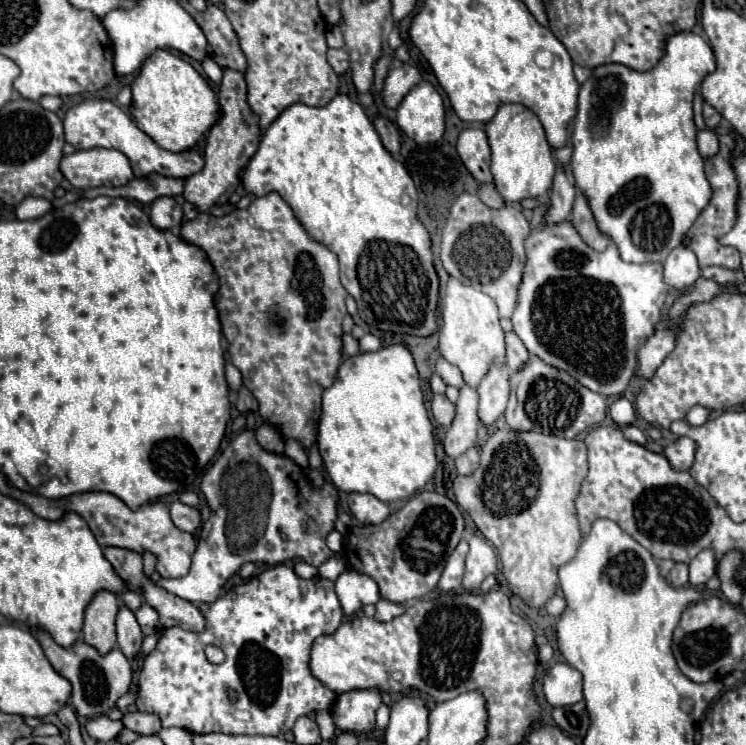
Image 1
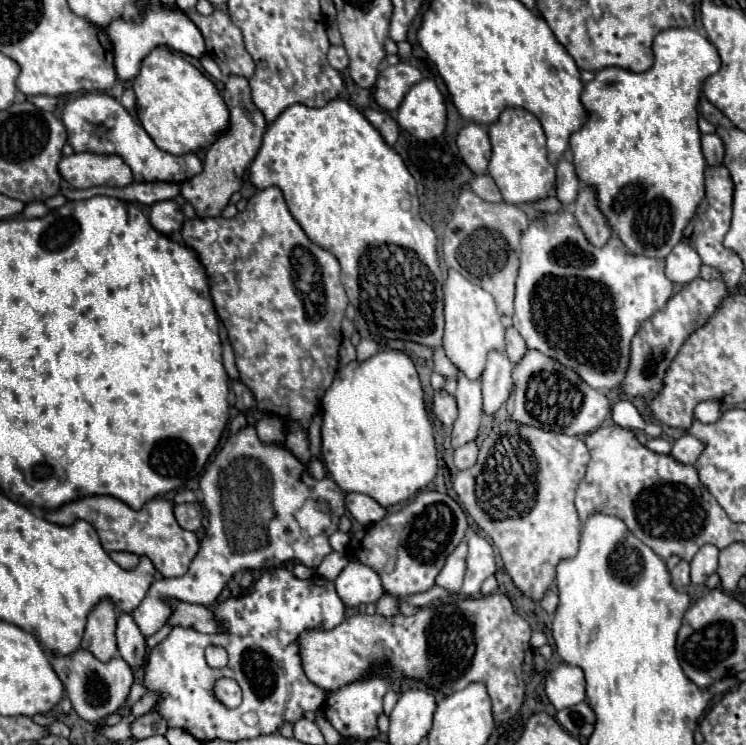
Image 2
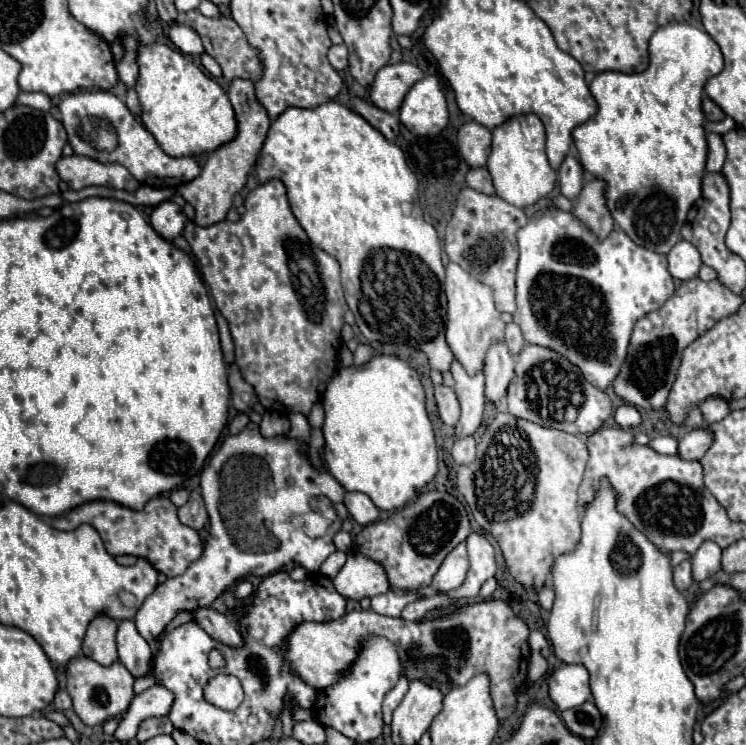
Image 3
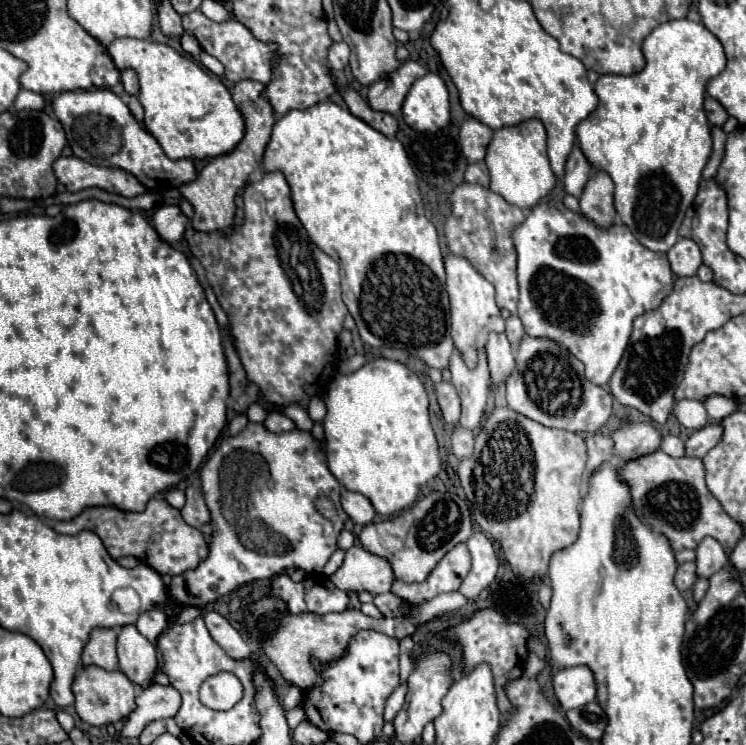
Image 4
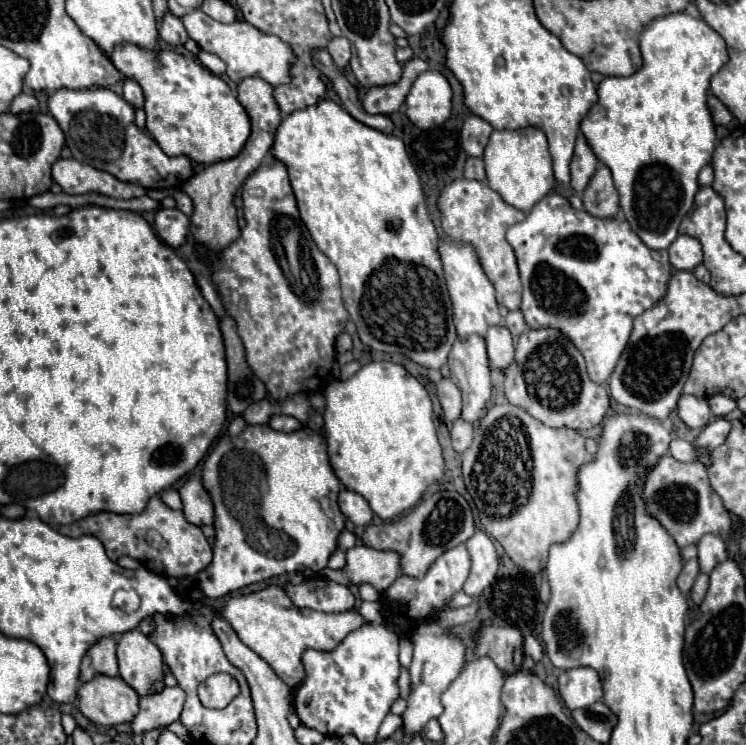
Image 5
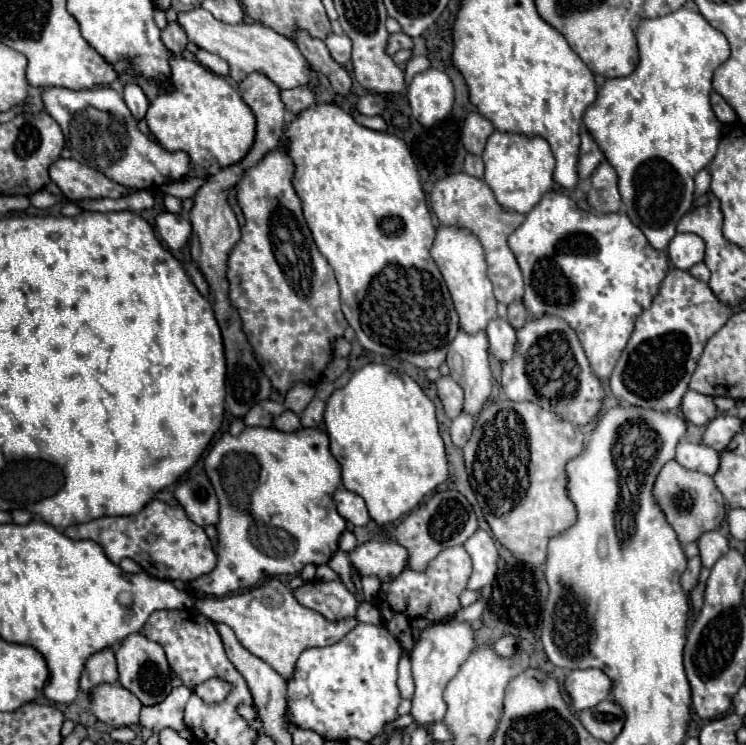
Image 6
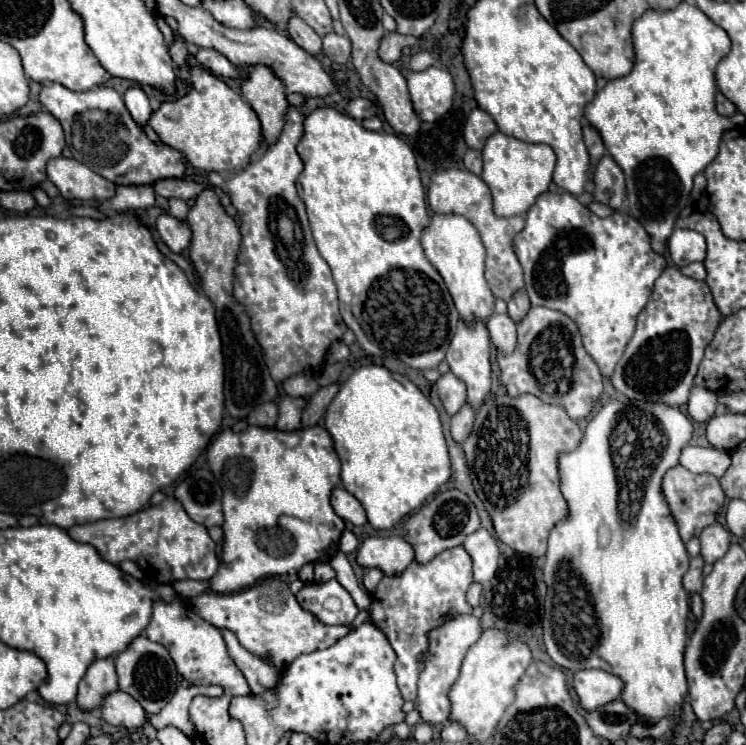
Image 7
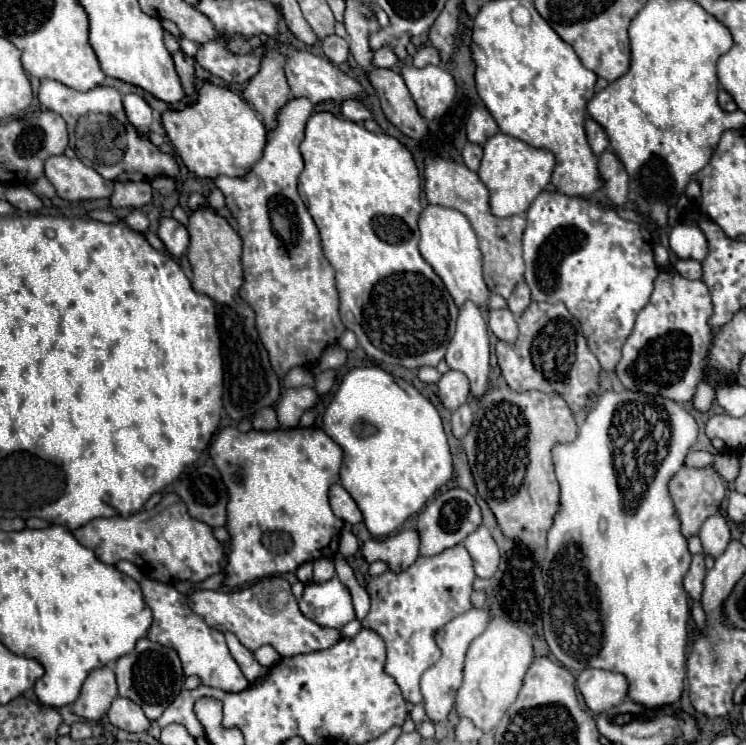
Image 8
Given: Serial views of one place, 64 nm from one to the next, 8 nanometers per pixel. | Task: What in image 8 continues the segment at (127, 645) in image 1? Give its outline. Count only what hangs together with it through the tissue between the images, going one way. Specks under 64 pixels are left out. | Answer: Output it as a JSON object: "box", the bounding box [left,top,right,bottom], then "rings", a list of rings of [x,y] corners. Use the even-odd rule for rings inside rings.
{"box":[114,638,184,720],"rings":[[[140,638],[130,654],[120,656],[114,662],[114,672],[118,680],[118,694],[136,702],[150,720],[160,718],[164,708],[178,696],[184,682],[178,654],[172,648],[156,644],[148,638]]]}

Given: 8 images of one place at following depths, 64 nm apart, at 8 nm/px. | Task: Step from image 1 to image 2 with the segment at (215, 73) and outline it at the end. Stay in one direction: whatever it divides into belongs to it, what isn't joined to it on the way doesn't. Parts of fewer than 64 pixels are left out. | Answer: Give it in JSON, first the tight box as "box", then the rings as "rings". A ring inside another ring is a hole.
{"box":[202,56,222,80],"rings":[[[202,56],[202,68],[214,78],[214,80],[222,80],[222,72],[220,72],[220,68],[218,68],[218,64],[210,58],[210,56]]]}

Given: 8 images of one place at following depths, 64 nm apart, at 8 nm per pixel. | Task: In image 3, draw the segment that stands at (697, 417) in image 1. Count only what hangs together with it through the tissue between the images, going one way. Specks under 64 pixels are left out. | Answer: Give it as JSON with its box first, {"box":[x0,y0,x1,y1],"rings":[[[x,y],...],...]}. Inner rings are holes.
{"box":[698,396,730,424],"rings":[[[718,396],[704,400],[698,408],[700,408],[706,424],[720,422],[720,420],[722,420],[724,416],[728,416],[728,412],[730,412],[730,404],[728,404],[724,398],[718,398]]]}

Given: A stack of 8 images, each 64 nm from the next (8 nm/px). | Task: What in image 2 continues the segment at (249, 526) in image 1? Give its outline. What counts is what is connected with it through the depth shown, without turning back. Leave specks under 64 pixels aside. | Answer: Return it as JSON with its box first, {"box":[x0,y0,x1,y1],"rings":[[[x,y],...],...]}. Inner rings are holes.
{"box":[132,426,344,638],"rings":[[[246,426],[236,436],[228,438],[224,448],[208,464],[208,470],[200,478],[200,490],[208,510],[208,528],[200,540],[200,550],[192,560],[190,570],[180,578],[156,580],[142,604],[132,612],[140,632],[146,638],[158,632],[170,616],[164,598],[210,606],[238,570],[278,568],[290,560],[318,568],[322,558],[332,552],[328,546],[328,536],[338,528],[340,512],[344,514],[344,492],[330,476],[316,482],[308,474],[306,466],[284,446],[262,444],[254,426]],[[308,498],[324,500],[330,506],[332,516],[330,528],[316,540],[304,538],[294,518]]]}

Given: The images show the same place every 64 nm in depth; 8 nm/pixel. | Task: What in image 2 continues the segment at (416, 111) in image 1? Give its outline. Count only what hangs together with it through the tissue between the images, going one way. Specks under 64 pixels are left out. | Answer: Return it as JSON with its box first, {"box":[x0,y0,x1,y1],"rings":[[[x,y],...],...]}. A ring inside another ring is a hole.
{"box":[396,78,446,140],"rings":[[[424,78],[410,88],[398,108],[396,120],[416,140],[442,136],[446,128],[446,106],[434,80]]]}

